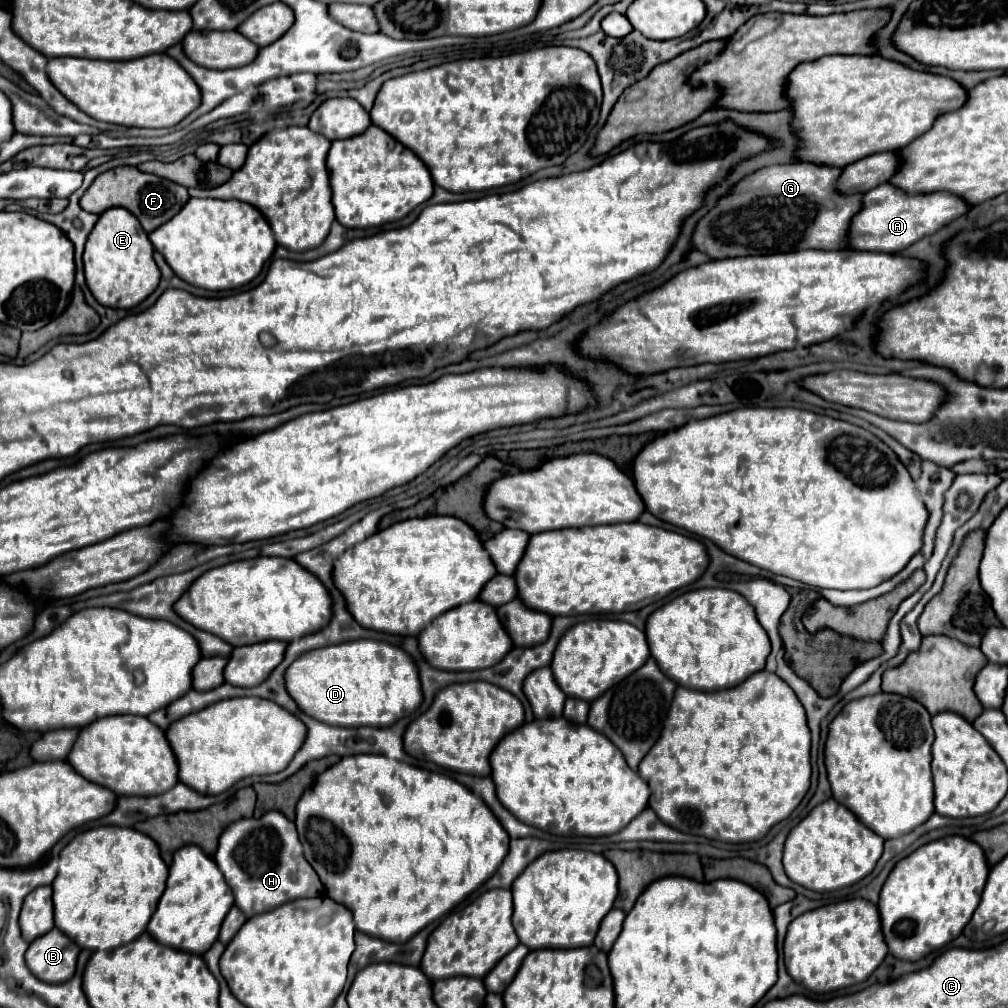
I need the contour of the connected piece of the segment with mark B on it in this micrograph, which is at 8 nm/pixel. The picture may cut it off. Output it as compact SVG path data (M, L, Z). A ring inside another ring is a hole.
M51 929L29 945L25 961L35 977L47 983L63 983L73 977L79 951L81 949L65 933Z

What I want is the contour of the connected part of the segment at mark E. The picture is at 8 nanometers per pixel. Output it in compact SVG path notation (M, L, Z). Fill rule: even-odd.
M123 207L107 209L99 217L85 245L83 265L85 265L87 287L93 293L93 297L101 305L113 309L131 309L139 305L155 291L161 277L153 261L153 245L147 233L139 225L137 217L127 213L127 209Z

